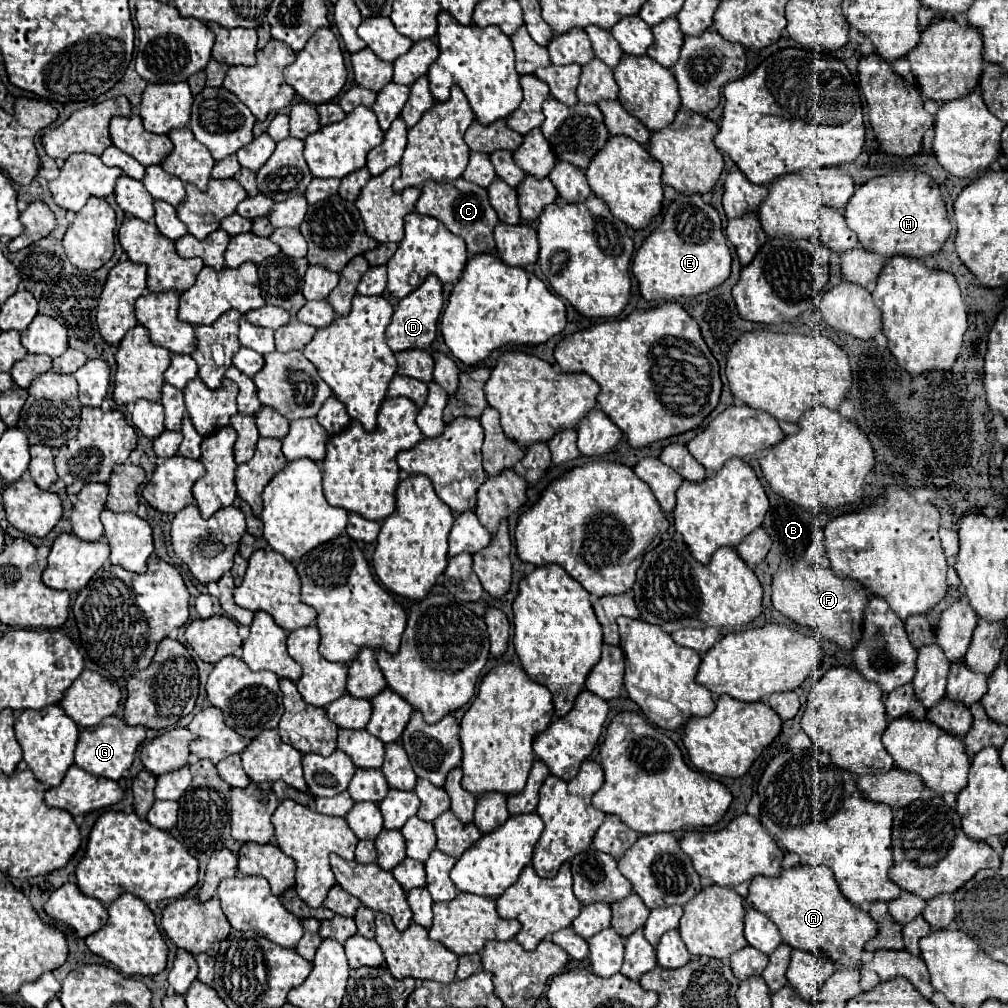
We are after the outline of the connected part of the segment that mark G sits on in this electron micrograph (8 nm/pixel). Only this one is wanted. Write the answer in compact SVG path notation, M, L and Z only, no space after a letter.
M116 715L106 717L98 727L88 727L80 733L80 739L78 739L78 745L74 751L74 763L92 775L118 781L122 777L122 773L126 769L130 769L130 765L134 761L134 753L144 739L146 739L144 727L128 727Z

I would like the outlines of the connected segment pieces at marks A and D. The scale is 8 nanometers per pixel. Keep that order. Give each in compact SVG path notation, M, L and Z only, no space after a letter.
M798 865L782 871L780 877L756 877L750 883L746 903L770 917L770 921L778 927L782 941L792 949L826 955L846 969L862 967L860 957L864 945L878 933L878 923L874 923L866 911L844 899L834 873L828 867Z
M430 275L416 291L412 291L408 297L400 299L398 309L392 315L392 323L386 329L386 343L390 345L390 349L394 353L408 351L408 349L428 349L436 337L436 325L438 325L442 307L444 307L442 283L438 277Z

